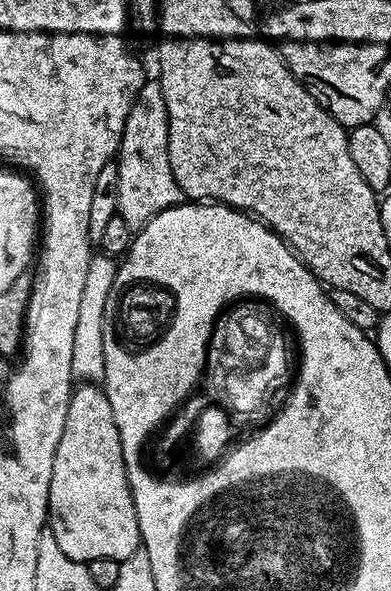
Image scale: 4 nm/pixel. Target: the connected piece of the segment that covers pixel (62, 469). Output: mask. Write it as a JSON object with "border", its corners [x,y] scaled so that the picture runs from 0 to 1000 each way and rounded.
{"border":[[[207,648],[189,657],[171,689],[171,716],[161,716],[161,736],[151,756],[141,756],[141,790],[130,790],[125,826],[125,871],[120,892],[151,919],[151,932],[171,946],[225,953],[243,946],[322,949],[363,927],[361,900],[340,849],[343,831],[332,827],[335,807],[320,802],[315,756],[304,743],[304,723],[294,723],[294,702],[284,702],[284,682],[266,657],[238,648]]]}

